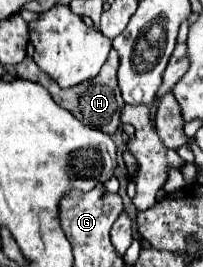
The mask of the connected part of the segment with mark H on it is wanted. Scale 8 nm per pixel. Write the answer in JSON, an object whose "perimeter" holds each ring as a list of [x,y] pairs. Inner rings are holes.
{"perimeter":[[[111,51],[111,53],[109,53],[109,59],[105,61],[105,65],[101,67],[101,71],[99,71],[93,79],[89,79],[87,83],[75,85],[75,87],[71,87],[71,89],[61,89],[47,73],[43,73],[43,71],[33,63],[31,57],[25,57],[25,59],[17,65],[17,75],[19,75],[21,79],[35,81],[35,83],[43,85],[45,89],[49,89],[51,95],[53,95],[53,99],[55,99],[55,103],[59,103],[63,109],[67,109],[69,113],[73,113],[81,123],[85,123],[85,125],[89,125],[89,127],[93,127],[93,129],[99,129],[99,131],[103,131],[105,135],[113,135],[113,133],[117,133],[117,129],[121,127],[119,115],[121,115],[123,105],[125,105],[125,101],[123,101],[123,97],[121,97],[121,91],[119,91],[119,87],[117,87],[117,75],[115,75],[115,73],[117,73],[117,67],[119,67],[117,63],[119,63],[119,57],[115,55],[115,51]]]}

